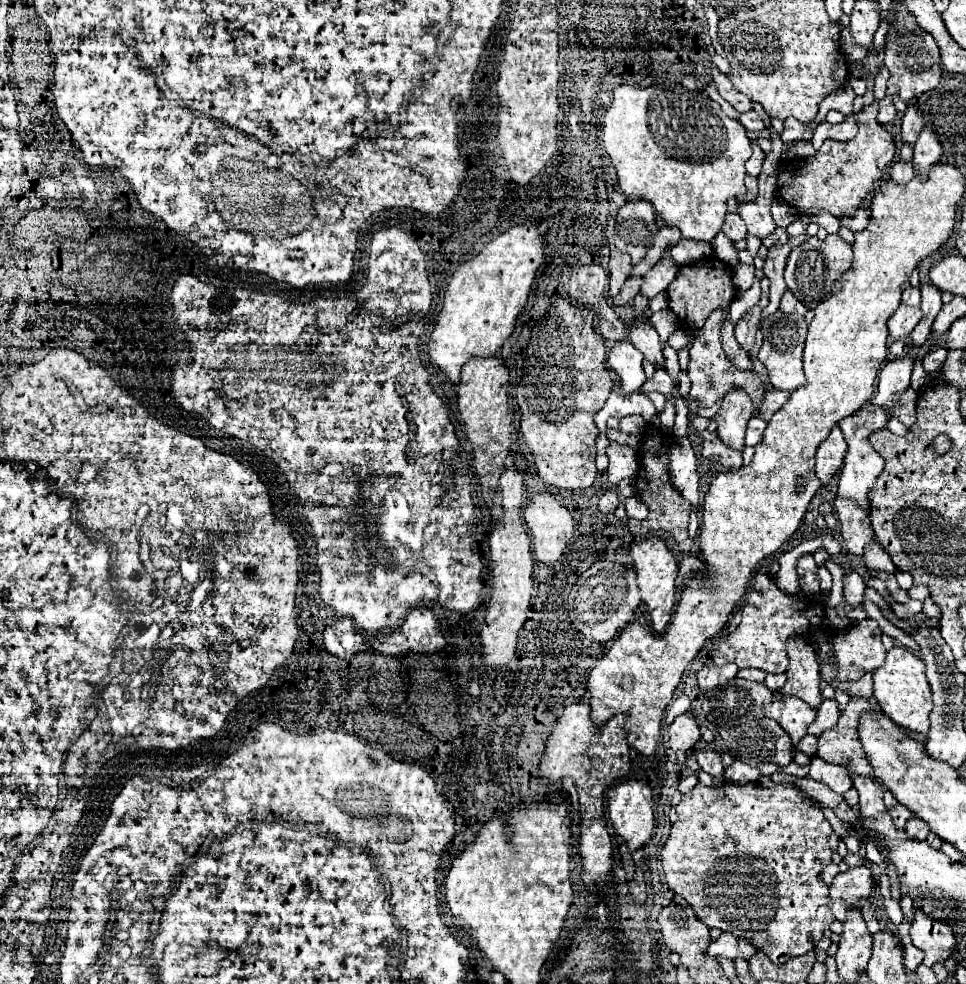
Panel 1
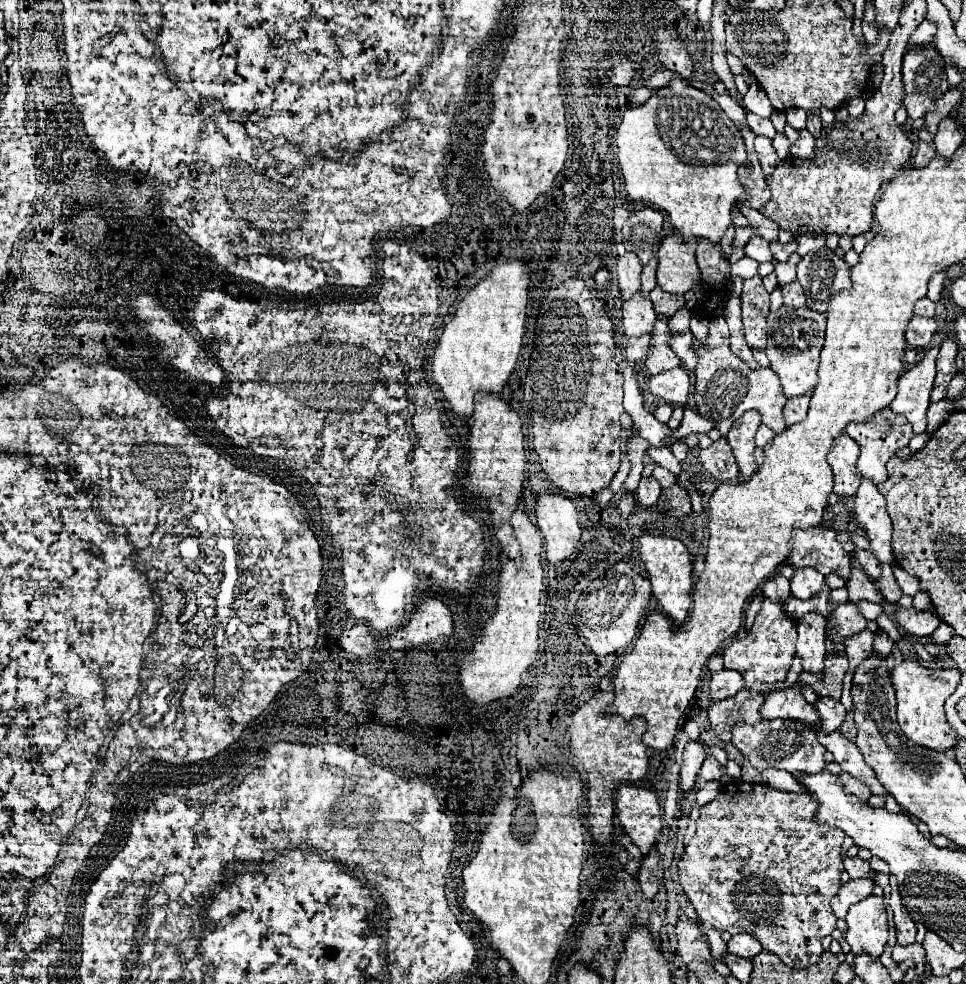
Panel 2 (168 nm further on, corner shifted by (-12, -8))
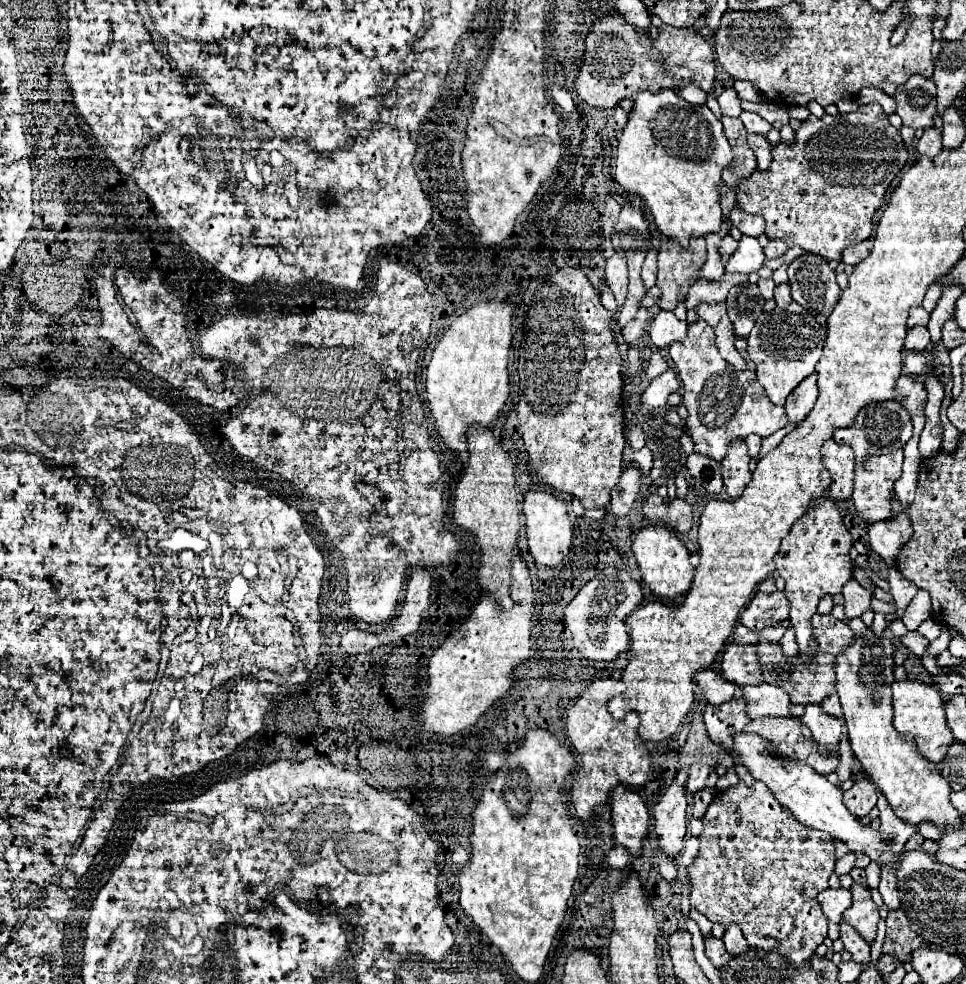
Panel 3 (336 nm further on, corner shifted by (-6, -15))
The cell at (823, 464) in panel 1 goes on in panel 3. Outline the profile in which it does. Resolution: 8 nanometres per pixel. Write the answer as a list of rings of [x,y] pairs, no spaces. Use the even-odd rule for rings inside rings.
[[[827,439],[821,445],[821,461],[831,473],[829,497],[841,501],[849,499],[853,491],[853,469],[855,469],[855,453],[847,445],[839,445],[833,439]]]

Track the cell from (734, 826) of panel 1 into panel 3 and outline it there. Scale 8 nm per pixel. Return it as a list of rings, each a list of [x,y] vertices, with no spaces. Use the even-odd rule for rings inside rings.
[[[739,781],[737,785],[719,791],[703,817],[703,825],[699,855],[689,865],[693,883],[691,905],[711,923],[721,923],[723,927],[737,923],[751,947],[767,949],[767,939],[773,939],[779,953],[789,961],[797,965],[807,961],[827,937],[829,921],[817,903],[817,895],[829,887],[827,881],[835,867],[835,839],[827,833],[803,827],[791,811],[777,803],[767,785],[759,781],[751,787]]]

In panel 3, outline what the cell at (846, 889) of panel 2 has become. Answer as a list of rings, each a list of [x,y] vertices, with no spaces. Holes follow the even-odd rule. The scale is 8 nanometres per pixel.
[[[825,889],[817,895],[817,901],[823,913],[829,917],[831,923],[839,923],[843,919],[843,911],[851,905],[851,891],[849,889]]]

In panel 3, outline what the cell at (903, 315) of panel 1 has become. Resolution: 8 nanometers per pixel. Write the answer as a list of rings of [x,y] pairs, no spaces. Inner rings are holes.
[[[913,327],[907,331],[905,349],[907,351],[923,351],[929,345],[929,329],[927,327]]]

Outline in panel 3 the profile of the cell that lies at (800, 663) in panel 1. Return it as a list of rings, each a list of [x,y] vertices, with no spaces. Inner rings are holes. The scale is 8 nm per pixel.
[[[819,497],[815,505],[793,523],[789,535],[781,541],[781,547],[775,555],[775,565],[777,573],[785,581],[785,591],[787,591],[785,595],[791,605],[789,621],[797,633],[797,643],[801,653],[809,655],[817,649],[811,631],[811,617],[817,611],[819,599],[823,595],[841,593],[843,585],[853,577],[853,561],[849,557],[851,547],[853,541],[847,527],[843,525],[839,507],[829,497]]]

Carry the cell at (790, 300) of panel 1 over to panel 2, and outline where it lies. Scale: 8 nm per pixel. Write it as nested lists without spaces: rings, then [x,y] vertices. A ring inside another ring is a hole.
[[[797,282],[783,286],[781,292],[783,292],[783,300],[785,300],[787,306],[805,308],[805,294],[803,294],[803,288],[801,288]]]

